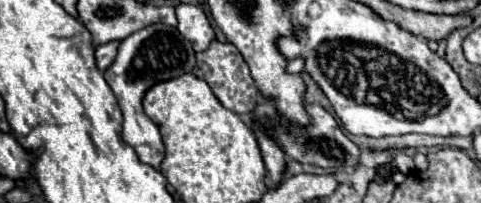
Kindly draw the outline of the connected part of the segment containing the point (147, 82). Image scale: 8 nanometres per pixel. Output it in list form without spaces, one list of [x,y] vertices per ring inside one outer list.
[[[155,24],[149,28],[143,28],[131,36],[127,36],[121,46],[115,62],[105,70],[105,80],[111,86],[111,90],[117,96],[117,102],[123,112],[123,140],[135,148],[139,160],[155,170],[161,170],[161,162],[165,158],[165,148],[161,142],[159,128],[147,118],[143,112],[141,100],[143,94],[157,82],[177,78],[185,72],[191,72],[195,66],[195,52],[191,48],[191,42],[187,42],[177,28]]]

